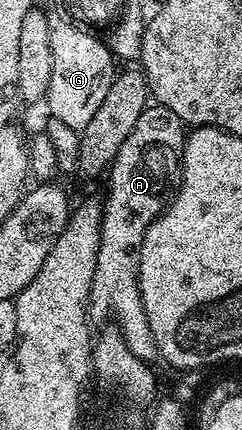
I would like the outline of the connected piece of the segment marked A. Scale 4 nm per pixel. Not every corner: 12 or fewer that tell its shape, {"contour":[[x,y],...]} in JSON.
{"contour":[[176,112],[146,122],[108,167],[88,311],[132,354],[160,353],[138,250],[182,180]]}

